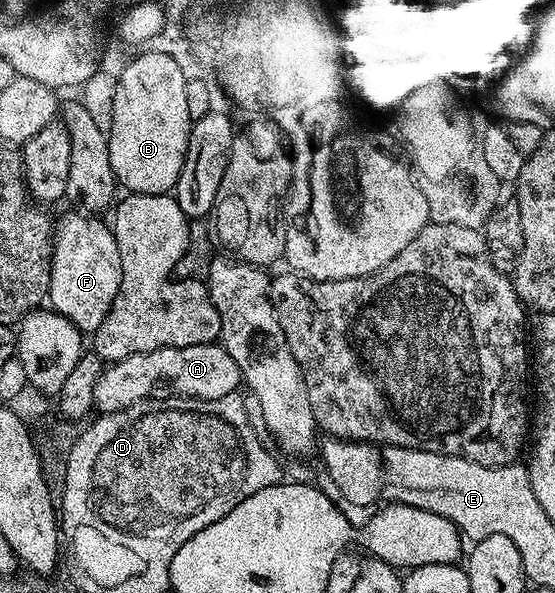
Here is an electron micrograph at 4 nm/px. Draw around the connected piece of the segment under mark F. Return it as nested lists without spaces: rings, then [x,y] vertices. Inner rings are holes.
[[[66,213],[56,221],[54,254],[50,257],[48,305],[54,312],[64,315],[64,319],[71,321],[84,335],[93,335],[100,323],[104,323],[120,291],[120,247],[116,247],[113,228],[98,218],[101,216],[78,213]]]

